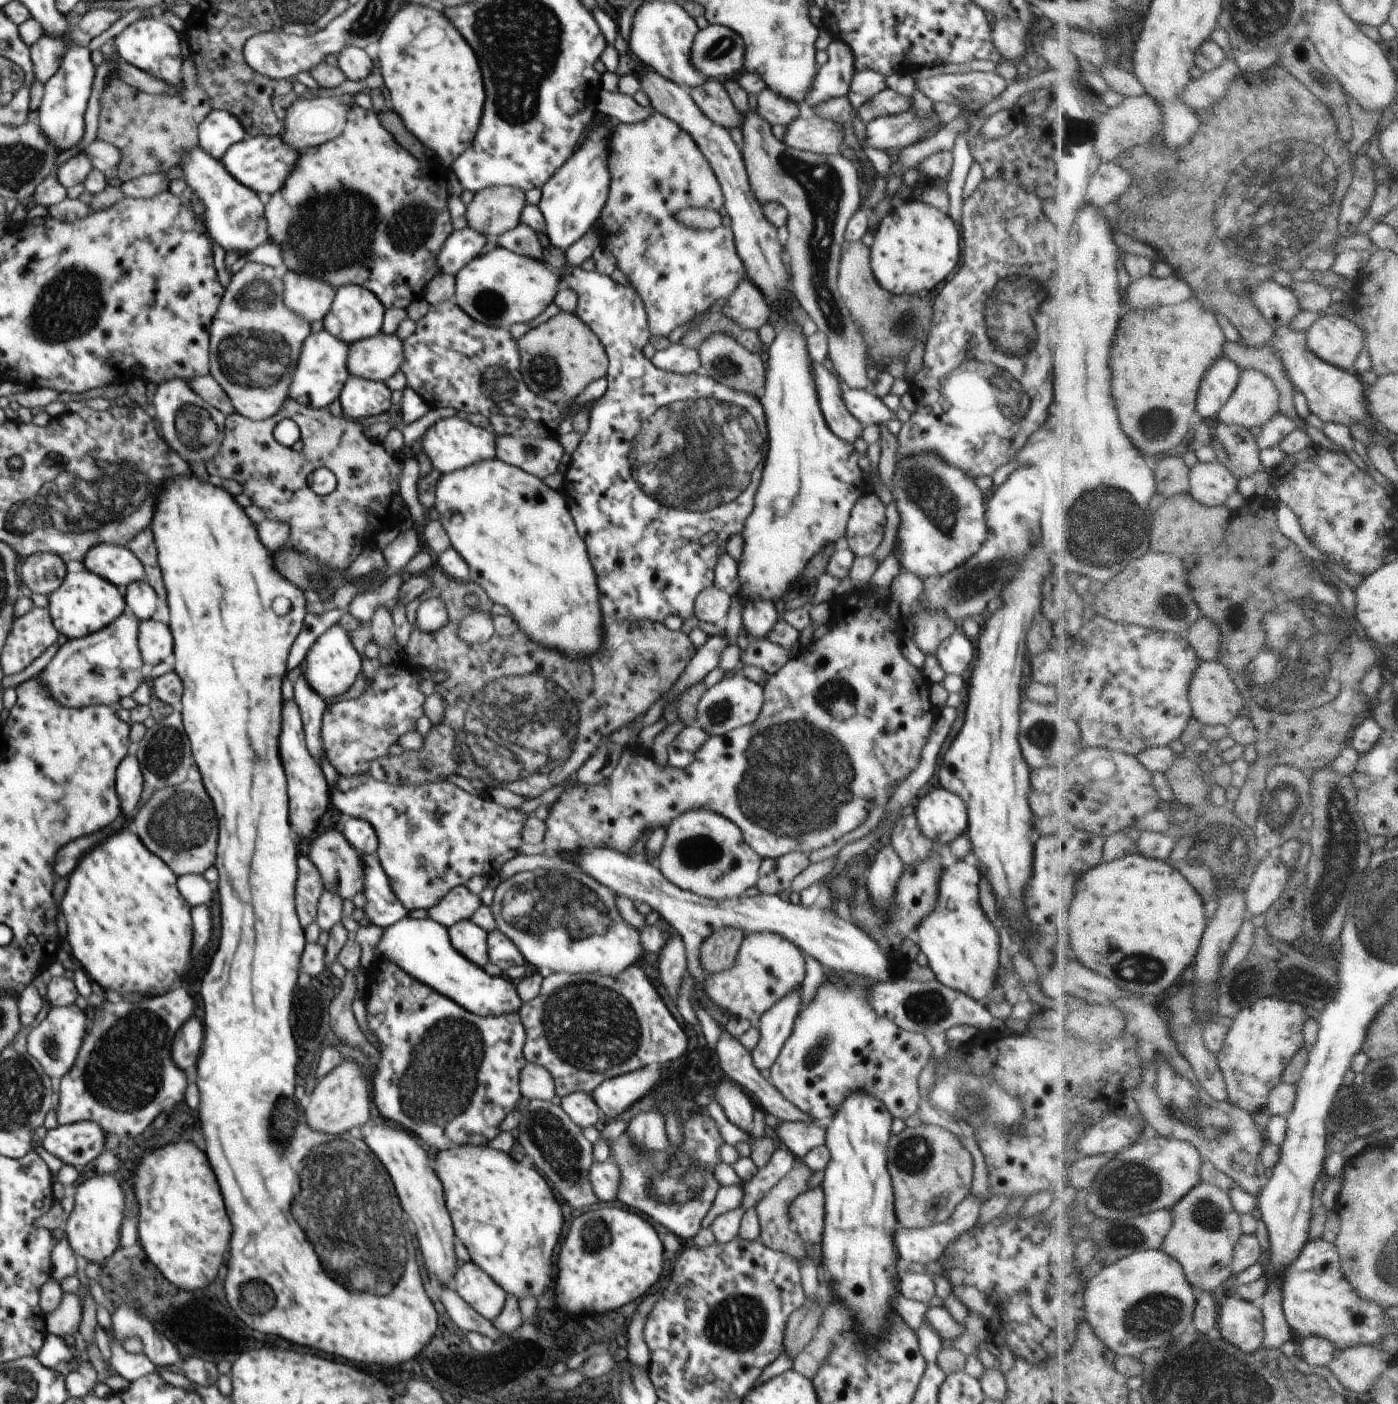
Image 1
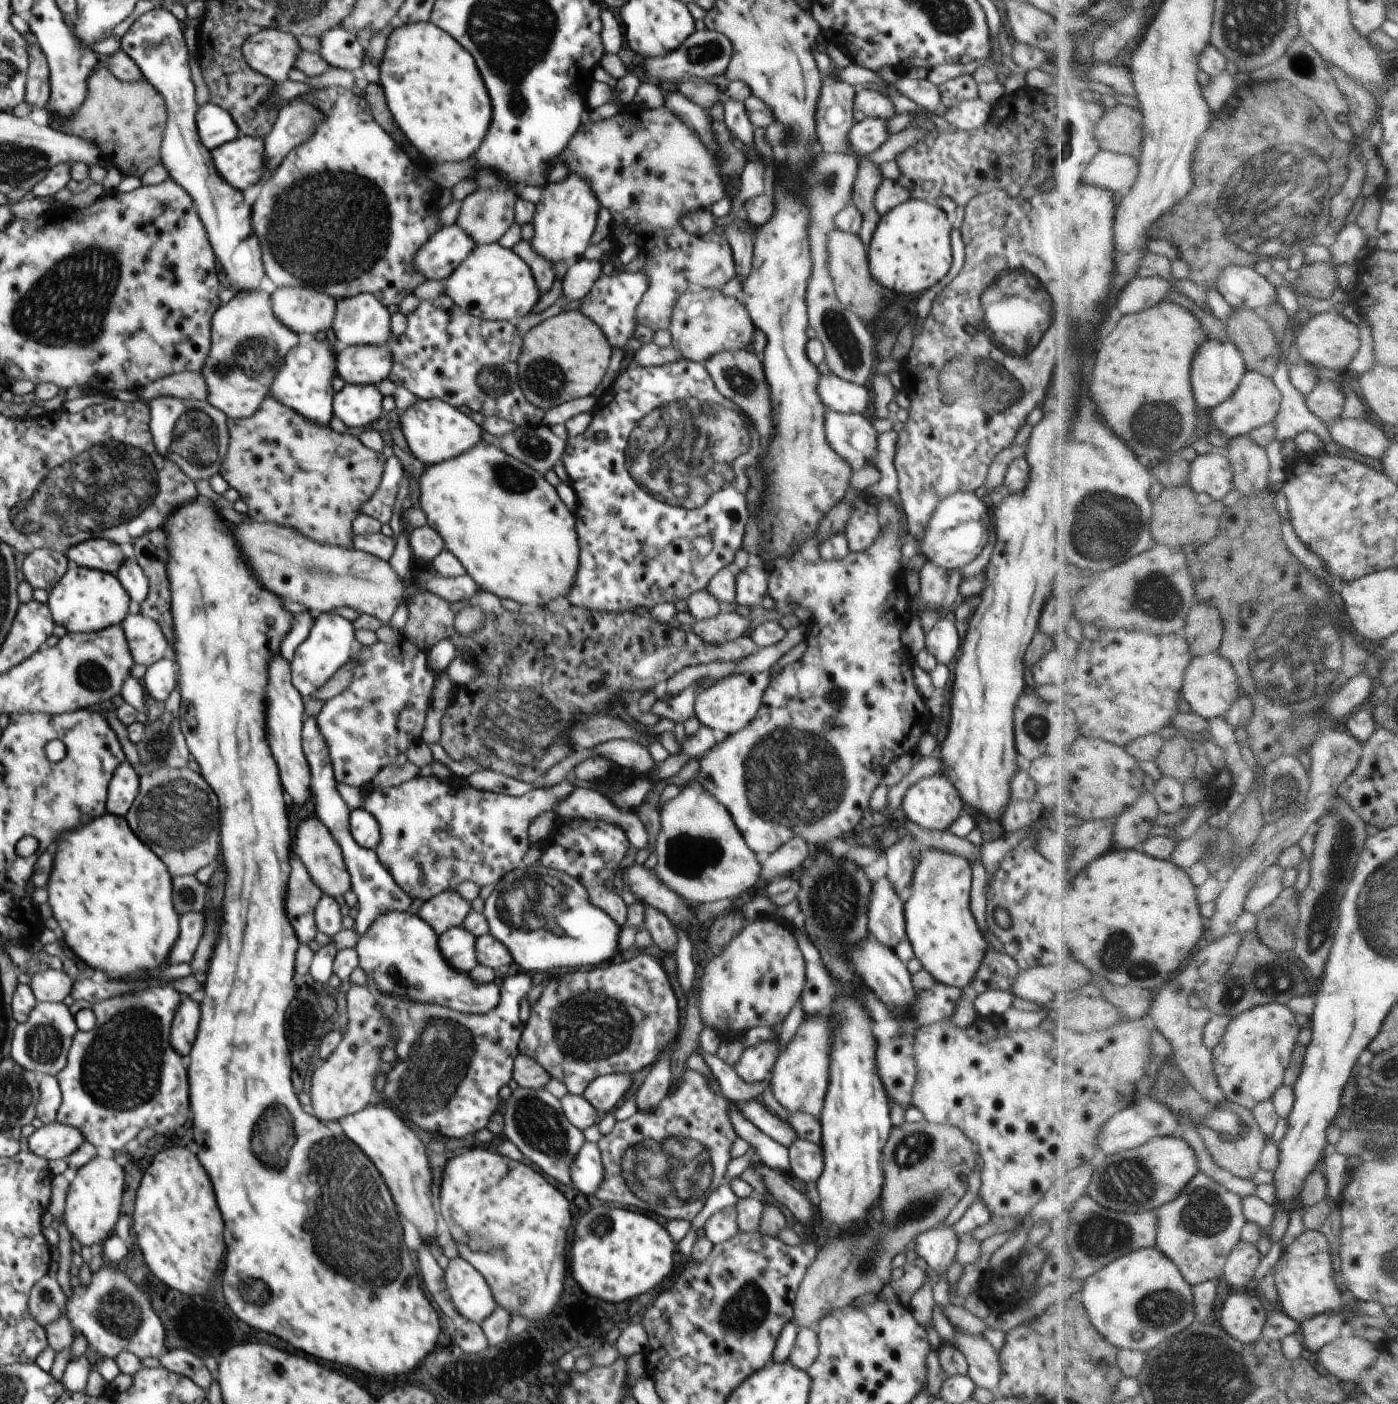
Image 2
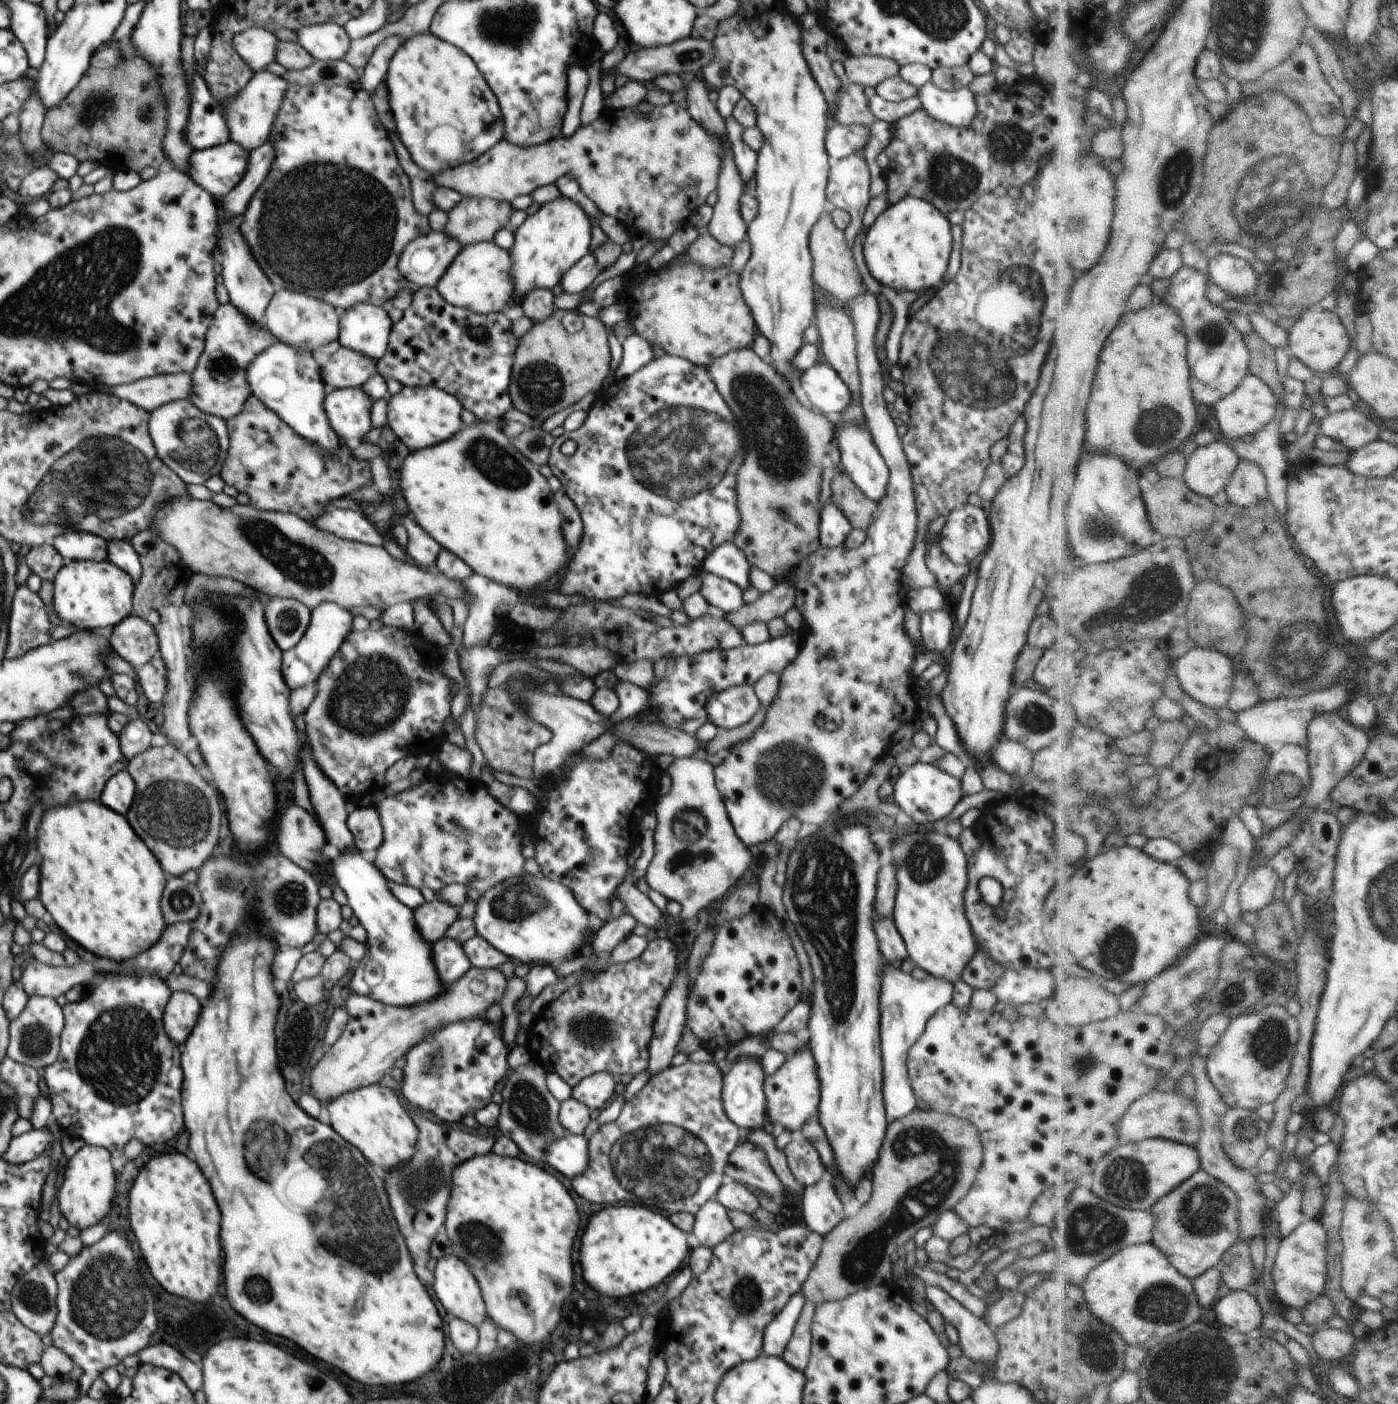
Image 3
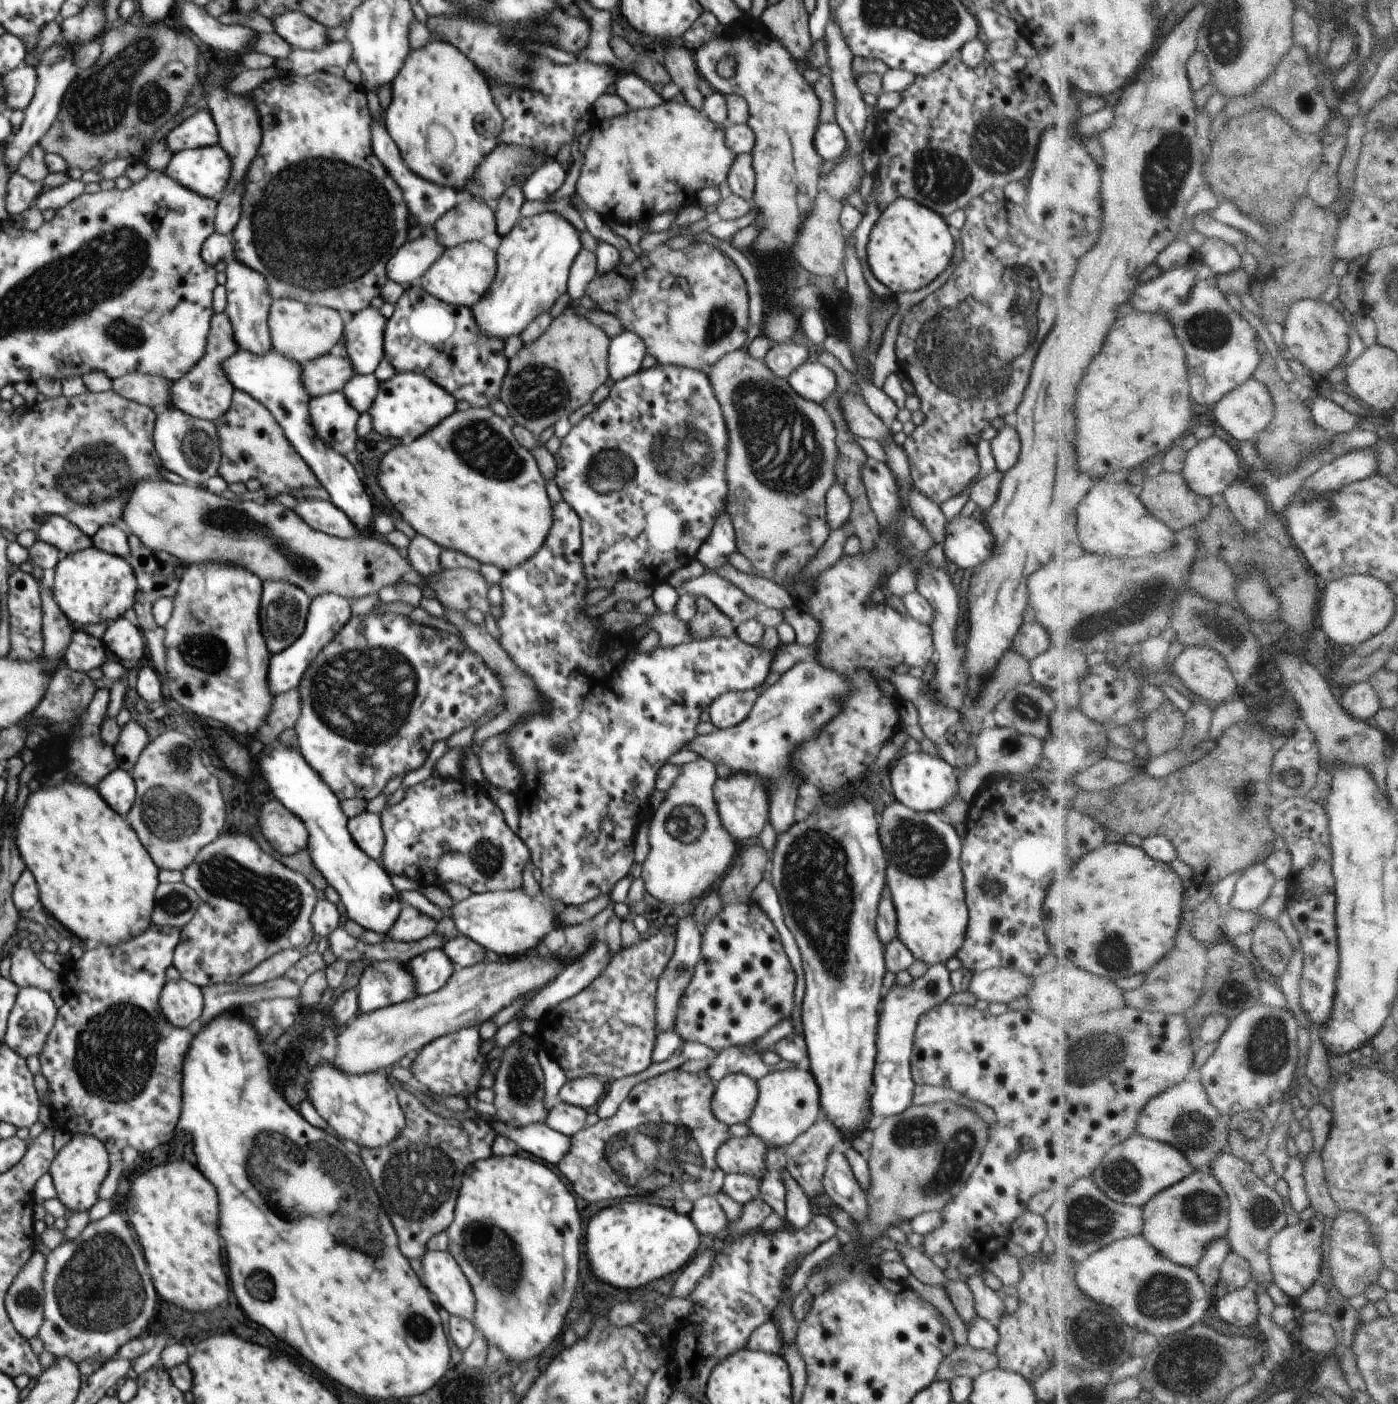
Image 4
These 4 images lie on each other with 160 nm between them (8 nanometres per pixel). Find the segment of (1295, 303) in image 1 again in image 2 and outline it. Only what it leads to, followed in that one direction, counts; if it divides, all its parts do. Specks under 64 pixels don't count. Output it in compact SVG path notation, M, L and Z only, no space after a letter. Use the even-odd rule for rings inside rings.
M1230 265L1220 277L1219 288L1233 307L1266 308L1280 298L1278 287L1254 267Z

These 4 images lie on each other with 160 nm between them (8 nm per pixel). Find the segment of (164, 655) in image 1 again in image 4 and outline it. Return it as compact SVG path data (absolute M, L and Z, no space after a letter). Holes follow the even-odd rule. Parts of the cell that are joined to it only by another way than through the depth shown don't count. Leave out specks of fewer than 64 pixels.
M120 617L108 623L102 638L103 644L113 659L128 666L138 664L146 653L140 631L128 618Z

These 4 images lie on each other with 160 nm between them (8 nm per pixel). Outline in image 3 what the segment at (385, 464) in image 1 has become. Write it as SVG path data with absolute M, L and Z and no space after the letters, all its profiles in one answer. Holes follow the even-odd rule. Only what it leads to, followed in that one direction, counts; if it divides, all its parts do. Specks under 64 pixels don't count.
M250 395L243 409L226 420L229 432L229 451L221 468L222 480L234 486L239 493L249 496L249 504L261 511L280 511L298 515L312 523L326 511L330 500L348 497L350 492L364 486L374 485L368 459L356 459L352 449L340 444L335 451L324 450L294 432L273 410L270 410L256 396Z

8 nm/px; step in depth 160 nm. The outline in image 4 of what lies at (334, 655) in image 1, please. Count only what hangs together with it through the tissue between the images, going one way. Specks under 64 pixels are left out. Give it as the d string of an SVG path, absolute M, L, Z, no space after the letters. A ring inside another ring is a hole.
M330 593L317 596L311 601L302 636L293 642L287 649L271 656L268 671L269 689L273 696L290 689L298 688L302 677L315 656L342 630L342 627L350 620L352 612L351 602L337 594Z

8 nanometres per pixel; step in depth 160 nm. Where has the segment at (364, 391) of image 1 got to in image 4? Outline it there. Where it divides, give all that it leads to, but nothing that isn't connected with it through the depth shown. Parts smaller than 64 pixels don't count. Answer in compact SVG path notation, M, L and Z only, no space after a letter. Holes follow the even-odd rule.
M342 391L312 397L309 415L316 434L336 452L351 458L355 454L356 422L361 415Z

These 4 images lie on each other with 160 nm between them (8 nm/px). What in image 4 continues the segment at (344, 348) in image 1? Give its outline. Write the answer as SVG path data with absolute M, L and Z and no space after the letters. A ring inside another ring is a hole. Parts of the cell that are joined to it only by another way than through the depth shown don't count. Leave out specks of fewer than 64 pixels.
M274 348L259 355L240 349L223 362L223 369L236 389L251 394L252 398L261 402L272 413L290 444L312 469L321 486L330 494L330 501L348 515L348 518L361 530L359 537L362 537L364 529L374 516L372 498L366 492L349 458L336 452L316 434L309 415L311 396L303 383L302 365L292 357L281 355L281 352Z

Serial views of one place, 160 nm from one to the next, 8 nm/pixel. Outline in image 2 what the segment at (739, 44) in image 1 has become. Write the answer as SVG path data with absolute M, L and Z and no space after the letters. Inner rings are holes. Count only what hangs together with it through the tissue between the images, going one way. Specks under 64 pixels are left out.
M706 28L694 31L676 50L667 53L666 56L644 60L645 71L648 76L658 78L662 86L682 80L688 81L692 76L710 80L714 76L725 74L732 55L733 46L730 39L720 31Z

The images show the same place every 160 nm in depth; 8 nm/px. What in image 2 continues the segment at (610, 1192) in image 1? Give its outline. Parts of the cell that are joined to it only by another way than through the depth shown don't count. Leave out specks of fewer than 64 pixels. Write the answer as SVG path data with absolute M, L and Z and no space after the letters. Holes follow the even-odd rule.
M586 1141L571 1164L573 1186L588 1195L588 1198L594 1198L594 1194L600 1188L604 1177L605 1168L598 1143Z

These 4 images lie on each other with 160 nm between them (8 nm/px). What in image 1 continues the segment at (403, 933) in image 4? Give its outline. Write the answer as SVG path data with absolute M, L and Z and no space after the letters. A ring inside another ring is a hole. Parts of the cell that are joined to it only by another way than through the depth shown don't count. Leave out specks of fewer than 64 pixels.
M458 885L427 911L430 919L448 928L459 920L470 919L480 905L479 894L470 892L466 885Z

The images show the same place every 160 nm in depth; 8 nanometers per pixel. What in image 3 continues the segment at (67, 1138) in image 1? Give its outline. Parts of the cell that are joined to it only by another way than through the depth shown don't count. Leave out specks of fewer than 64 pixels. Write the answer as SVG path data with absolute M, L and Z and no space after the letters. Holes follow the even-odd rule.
M33 1128L20 1136L14 1137L8 1150L1 1157L13 1165L24 1164L38 1155L44 1154L44 1150L50 1148L54 1140L56 1138L48 1128Z

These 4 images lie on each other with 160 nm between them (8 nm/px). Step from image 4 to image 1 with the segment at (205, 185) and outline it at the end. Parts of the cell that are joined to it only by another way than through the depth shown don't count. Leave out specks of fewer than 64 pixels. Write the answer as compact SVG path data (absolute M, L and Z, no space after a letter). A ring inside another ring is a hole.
M280 135L247 137L233 144L223 156L221 162L226 170L244 186L259 196L266 198L283 187L287 176L299 162L299 152L287 145Z

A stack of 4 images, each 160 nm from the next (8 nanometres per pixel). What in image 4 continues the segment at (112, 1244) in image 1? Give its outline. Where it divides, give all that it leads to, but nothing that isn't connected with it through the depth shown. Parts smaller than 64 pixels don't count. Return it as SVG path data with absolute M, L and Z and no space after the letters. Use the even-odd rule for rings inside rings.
M74 1134L70 1141L54 1157L49 1168L56 1189L56 1196L65 1208L72 1212L87 1212L99 1201L98 1190L110 1168L109 1152L96 1137Z

